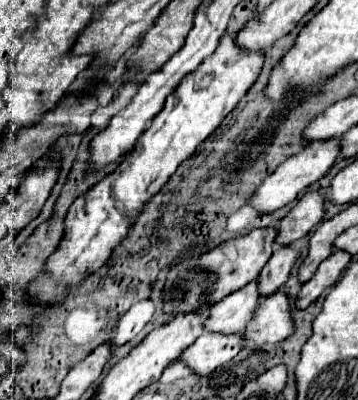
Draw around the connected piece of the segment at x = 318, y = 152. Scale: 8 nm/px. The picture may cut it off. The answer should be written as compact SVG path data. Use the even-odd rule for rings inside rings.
M338 137L334 141L314 141L312 145L308 143L300 153L296 153L294 157L288 157L268 179L264 179L264 183L256 189L254 197L250 199L250 205L254 205L260 213L272 213L272 211L296 201L296 197L306 187L310 187L312 183L316 183L330 171L330 167L336 163L336 159L338 159Z

